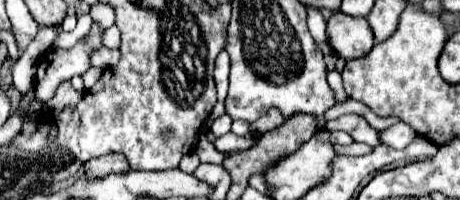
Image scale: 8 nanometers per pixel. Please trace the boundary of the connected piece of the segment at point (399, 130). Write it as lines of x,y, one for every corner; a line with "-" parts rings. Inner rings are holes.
397,123
385,131
381,131
381,141
393,149
403,149
407,147
413,139
417,139
419,135
407,125
407,123

